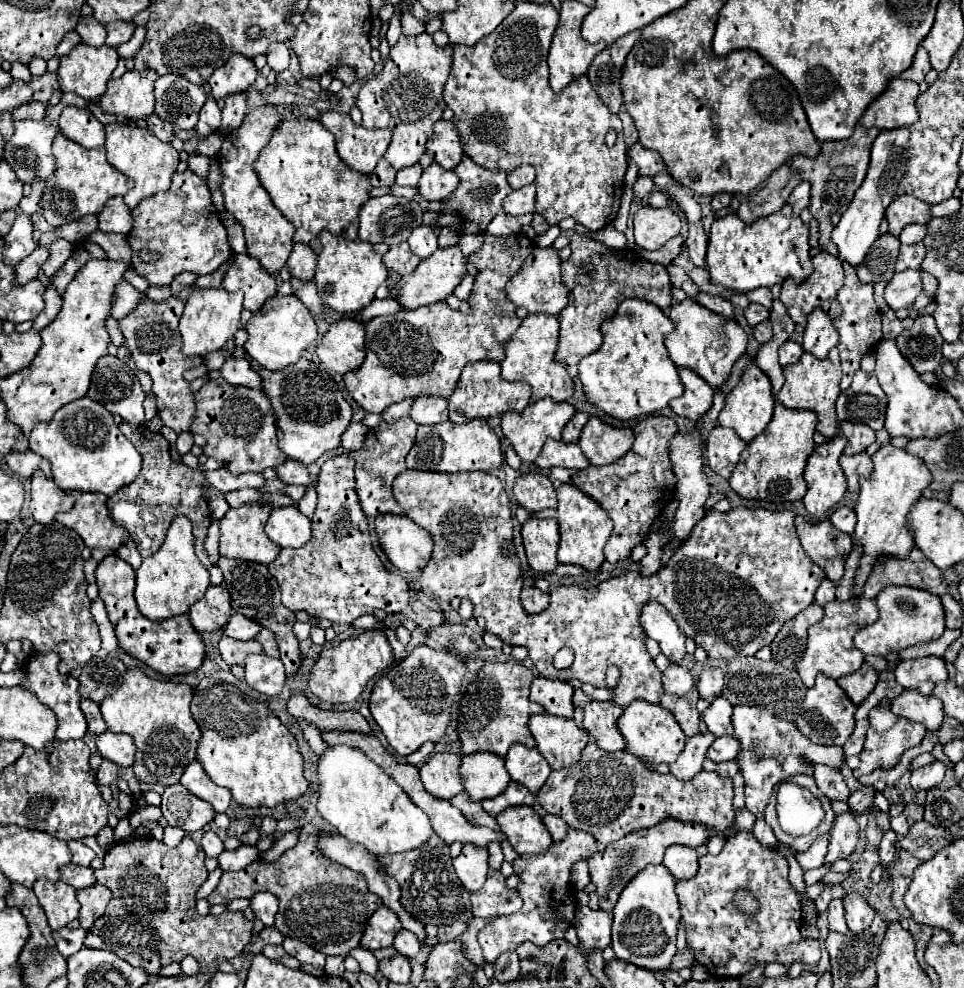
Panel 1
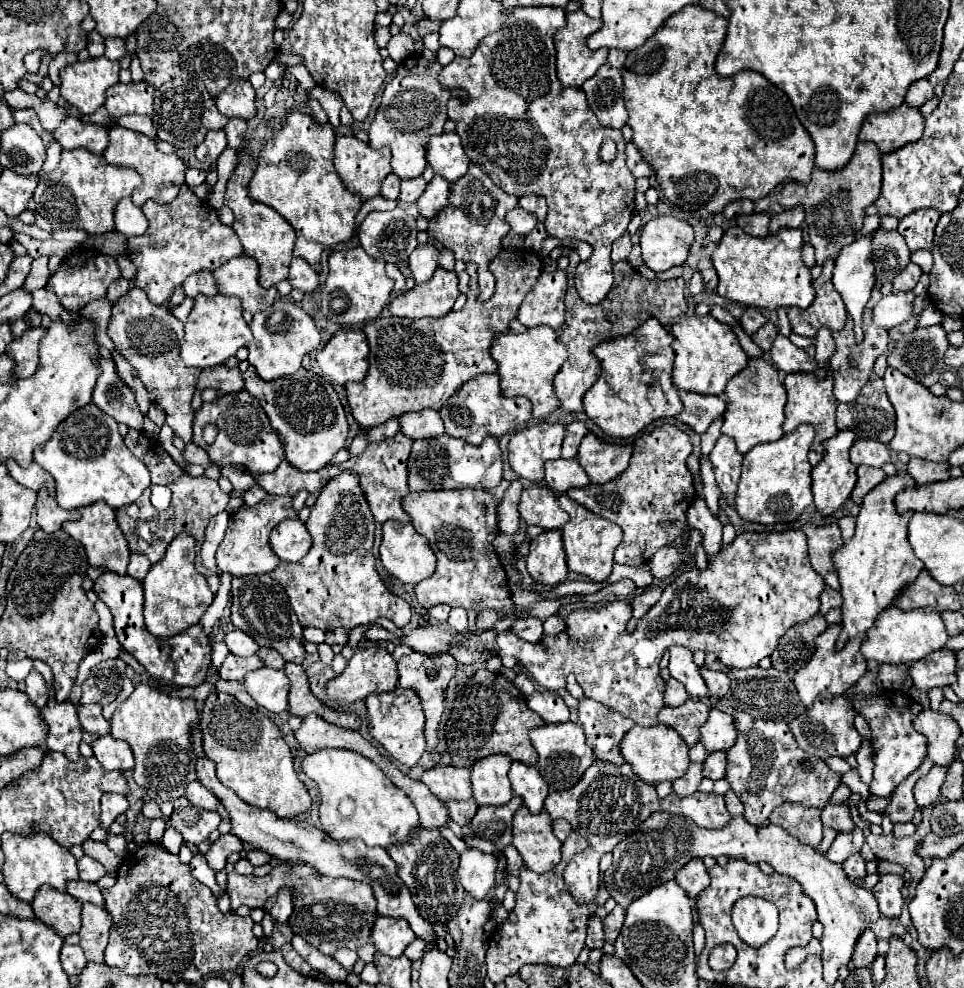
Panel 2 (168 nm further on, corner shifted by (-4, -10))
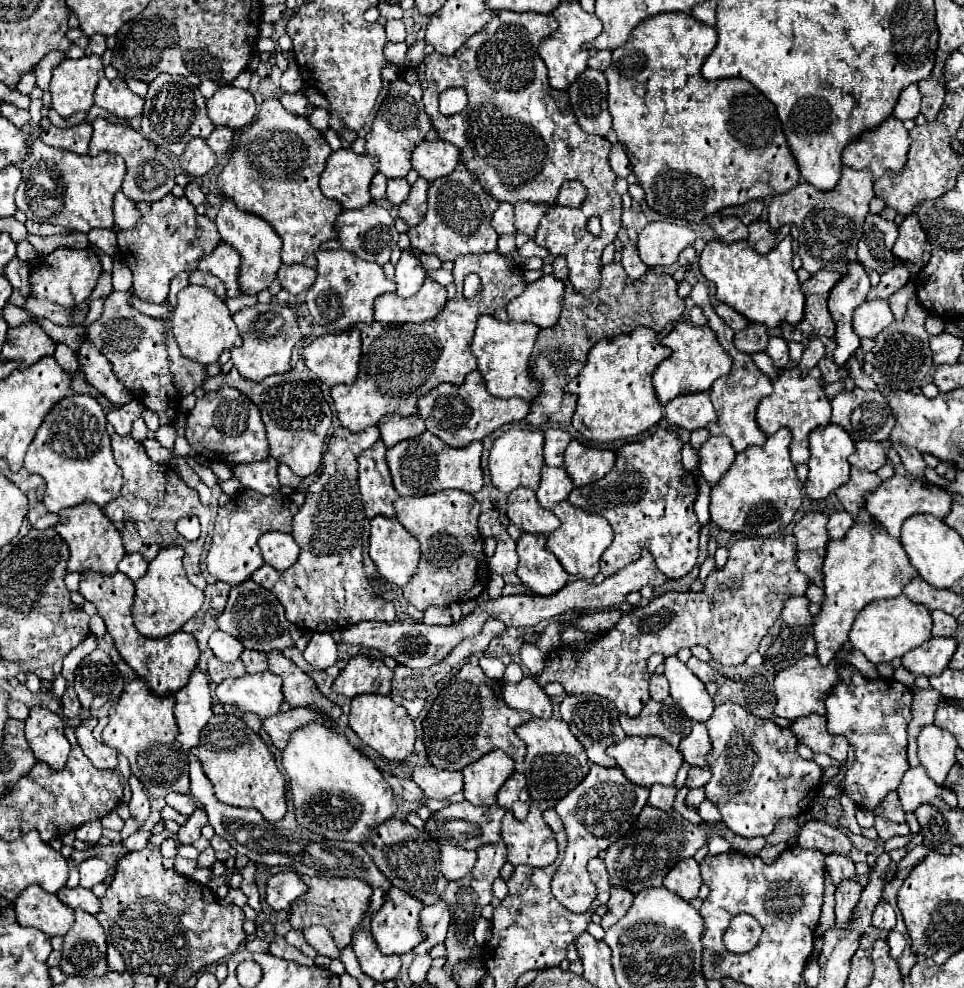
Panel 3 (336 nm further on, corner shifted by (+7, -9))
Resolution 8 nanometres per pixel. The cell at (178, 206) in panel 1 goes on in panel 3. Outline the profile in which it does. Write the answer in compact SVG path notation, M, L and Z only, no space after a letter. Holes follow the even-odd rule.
M166 194L156 202L138 202L142 218L130 230L118 232L120 258L134 274L132 290L148 302L164 302L168 298L168 284L178 272L196 270L202 256L210 254L220 244L216 224L208 216L198 216L186 196L176 198Z

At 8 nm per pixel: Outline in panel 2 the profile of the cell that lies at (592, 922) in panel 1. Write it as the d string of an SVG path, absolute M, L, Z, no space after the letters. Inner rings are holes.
M615 907L605 919L603 919L603 931L605 931L605 941L607 943L615 943L619 929L623 925L623 917L625 917L625 909L623 907Z

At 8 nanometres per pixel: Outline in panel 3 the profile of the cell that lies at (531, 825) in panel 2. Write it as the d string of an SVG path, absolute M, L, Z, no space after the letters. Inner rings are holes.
M538 802L530 804L528 818L524 822L512 818L512 814L508 812L504 814L502 840L508 846L508 862L514 866L528 864L546 868L558 856L554 832L544 822Z

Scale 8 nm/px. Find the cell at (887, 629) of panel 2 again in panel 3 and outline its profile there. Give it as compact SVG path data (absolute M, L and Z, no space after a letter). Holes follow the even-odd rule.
M900 594L890 600L870 602L860 612L850 632L850 644L856 650L864 652L864 656L874 664L892 662L894 658L902 658L906 652L926 642L930 638L930 630L932 630L932 618L928 608L908 600L906 594Z

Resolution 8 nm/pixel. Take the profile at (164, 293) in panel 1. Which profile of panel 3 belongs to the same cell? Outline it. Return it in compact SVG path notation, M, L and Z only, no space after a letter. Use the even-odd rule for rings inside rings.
M178 274L172 282L170 282L170 296L168 296L168 302L174 306L176 304L176 294L178 290L182 290L184 286L188 286L188 274Z

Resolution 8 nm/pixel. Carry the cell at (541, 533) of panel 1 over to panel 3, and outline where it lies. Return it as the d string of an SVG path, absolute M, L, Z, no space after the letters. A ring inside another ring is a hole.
M524 532L518 538L518 558L518 578L538 596L556 594L570 580L570 574L560 566L560 562L548 554L546 536Z

